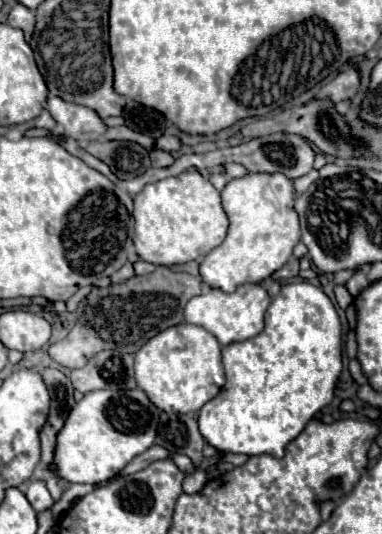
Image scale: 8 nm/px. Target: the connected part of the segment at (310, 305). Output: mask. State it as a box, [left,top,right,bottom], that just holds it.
[198,282,342,458]

